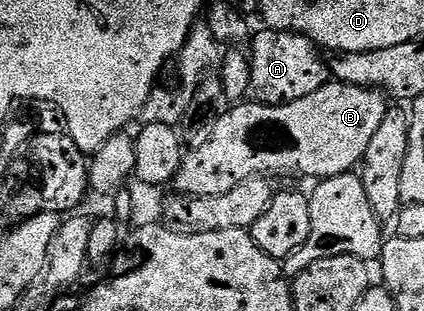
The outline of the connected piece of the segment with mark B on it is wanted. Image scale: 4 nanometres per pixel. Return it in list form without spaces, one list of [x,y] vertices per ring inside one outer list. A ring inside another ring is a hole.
[[[339,82],[323,84],[314,94],[289,104],[248,103],[221,111],[202,146],[181,159],[174,179],[177,193],[191,197],[226,194],[250,178],[272,174],[268,172],[315,178],[352,172],[363,161],[366,146],[390,107],[383,92]]]

